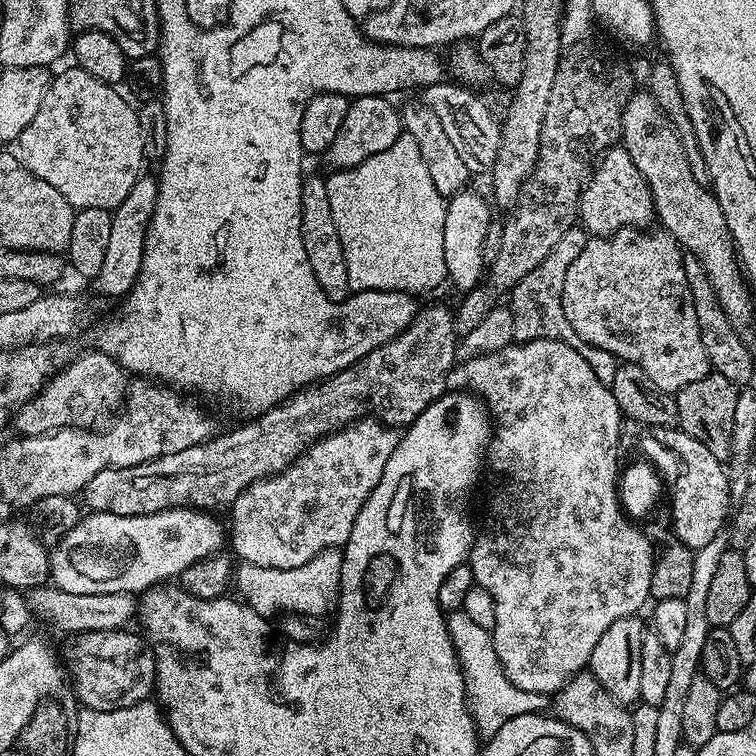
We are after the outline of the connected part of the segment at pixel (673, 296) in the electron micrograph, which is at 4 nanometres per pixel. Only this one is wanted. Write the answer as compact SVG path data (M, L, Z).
M623 228L613 236L597 236L589 239L582 254L570 262L570 270L566 270L566 282L562 282L562 306L566 319L572 328L572 335L576 340L585 340L583 343L589 348L601 348L616 357L617 361L636 364L646 374L648 383L660 392L675 394L681 392L690 382L698 382L710 374L710 365L706 346L702 346L702 334L698 330L698 314L694 314L694 298L690 294L690 286L686 282L684 269L685 253L675 238L663 230L645 230L642 228Z

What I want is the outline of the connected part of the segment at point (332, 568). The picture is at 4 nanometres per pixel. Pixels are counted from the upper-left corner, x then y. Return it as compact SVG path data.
M327 548L306 562L306 566L290 570L274 570L240 562L234 568L234 588L240 591L239 599L249 604L259 616L272 618L272 615L275 617L277 614L297 612L324 618L338 603L343 561L344 557L337 549Z

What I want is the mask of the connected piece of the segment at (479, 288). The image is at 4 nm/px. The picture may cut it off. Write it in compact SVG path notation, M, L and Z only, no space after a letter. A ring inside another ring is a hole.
M588 42L571 45L562 55L558 72L554 78L553 89L550 90L549 105L546 106L542 122L542 137L539 138L539 154L536 169L523 184L519 200L505 219L502 247L499 255L491 264L486 278L488 286L476 285L463 295L461 301L466 308L494 308L501 303L504 294L530 274L535 266L553 250L567 230L579 219L581 194L594 170L599 158L621 141L622 114L626 104L636 90L634 78L629 68L614 54L598 46L590 46Z

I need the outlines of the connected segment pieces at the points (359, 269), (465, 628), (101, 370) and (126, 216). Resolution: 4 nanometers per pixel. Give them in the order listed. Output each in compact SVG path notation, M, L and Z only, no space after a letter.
M402 134L390 150L374 154L353 168L341 168L327 177L326 194L330 198L330 211L334 214L334 226L338 226L338 238L342 242L342 254L346 262L348 286L353 293L407 292L421 294L436 288L448 280L446 254L442 254L442 230L446 222L446 200L440 196L430 178L426 162L414 138Z
M464 611L447 613L448 633L452 644L456 648L456 657L460 659L460 668L464 671L464 693L468 696L468 712L472 721L476 723L477 733L481 737L491 738L510 722L510 718L518 718L522 714L531 712L543 713L544 708L549 707L548 696L537 692L518 690L506 678L502 666L498 662L498 654L494 654L494 642L491 632L482 630L475 622L467 616Z
M91 351L85 356L77 355L54 373L43 390L14 413L14 428L16 424L15 431L19 435L45 436L60 428L92 428L95 420L102 419L107 412L115 413L123 405L126 395L124 369L104 352Z
M141 174L134 186L130 186L130 194L122 198L122 202L112 212L110 226L110 243L106 250L106 262L102 262L102 270L98 270L94 287L104 296L123 298L134 286L142 266L142 250L146 242L146 230L150 218L154 214L154 202L158 198L157 177Z

